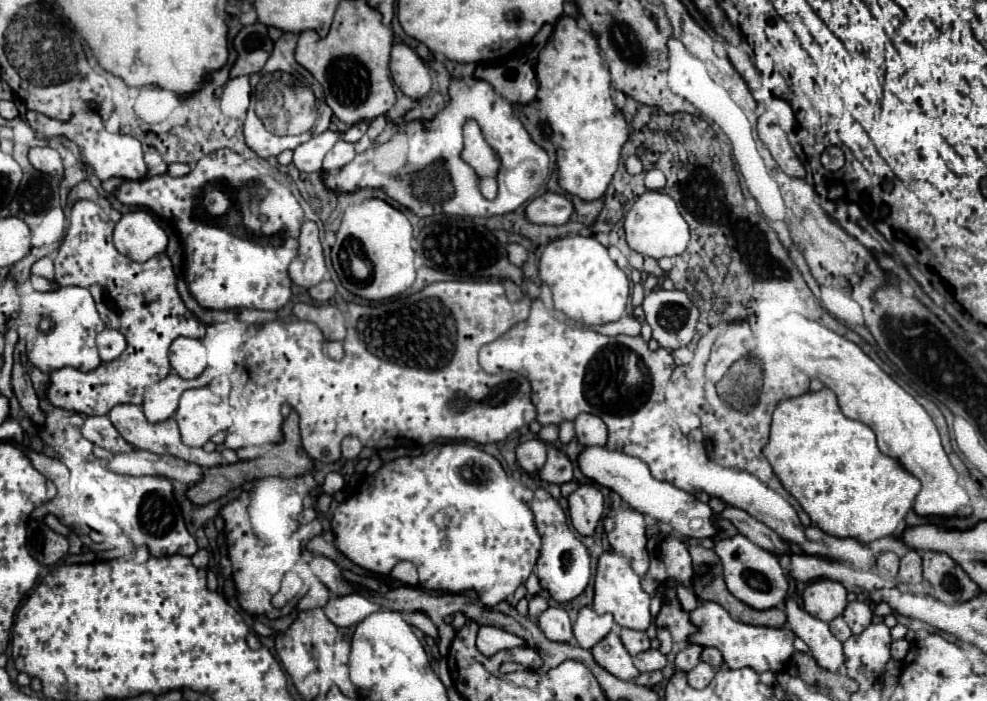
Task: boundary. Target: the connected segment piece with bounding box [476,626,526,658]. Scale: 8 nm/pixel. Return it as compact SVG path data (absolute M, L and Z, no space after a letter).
M480 626L478 628L478 640L476 646L484 656L494 656L500 650L508 650L508 648L516 648L516 646L524 646L526 642L506 630L494 628L494 626Z

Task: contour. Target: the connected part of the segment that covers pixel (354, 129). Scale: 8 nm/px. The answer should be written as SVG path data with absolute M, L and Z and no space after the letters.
M358 122L358 124L354 124L354 126L350 126L344 134L342 134L342 138L346 140L346 142L358 142L360 140L360 136L366 132L366 128L368 128L368 124L366 122Z

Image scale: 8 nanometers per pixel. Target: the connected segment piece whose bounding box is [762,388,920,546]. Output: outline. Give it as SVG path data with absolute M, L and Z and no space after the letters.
M830 388L782 400L772 414L770 440L762 452L782 486L800 502L804 512L822 532L838 538L854 538L866 546L874 540L896 536L898 526L920 492L920 480L906 472L894 458L884 456L878 450L874 432L866 424L850 420L840 412L838 400Z

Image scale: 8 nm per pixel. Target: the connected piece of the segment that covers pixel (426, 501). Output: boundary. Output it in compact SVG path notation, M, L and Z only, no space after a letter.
M458 442L454 444L452 448L454 452L450 452L450 464L440 464L440 446L436 446L434 450L430 450L428 454L422 454L422 456L416 456L416 458L398 458L398 460L392 460L392 462L386 462L382 464L382 468L374 474L370 474L364 484L360 486L360 490L346 498L344 502L338 504L338 508L334 510L334 516L332 516L332 532L334 532L334 544L336 548L344 555L348 556L354 564L362 566L363 569L371 571L376 574L390 574L394 566L400 562L400 560L410 560L412 564L416 564L418 568L418 576L420 576L420 586L427 591L432 592L445 592L458 594L464 592L464 590L474 590L478 594L478 598L486 604L486 606L496 606L498 602L506 600L508 596L514 594L514 590L526 582L526 578L532 574L534 566L536 566L536 558L540 554L540 536L534 528L534 516L532 516L532 510L526 502L518 500L512 492L512 486L506 478L506 472L504 468L500 466L500 462L470 446L470 444L464 444L464 442Z

